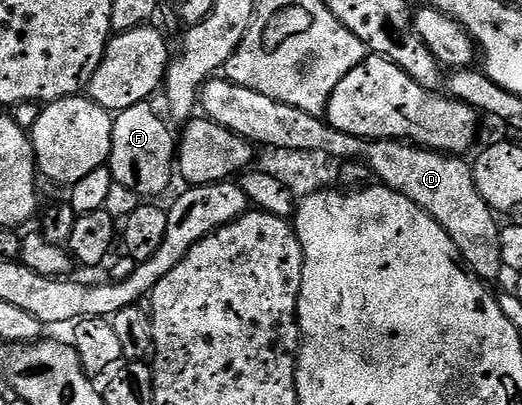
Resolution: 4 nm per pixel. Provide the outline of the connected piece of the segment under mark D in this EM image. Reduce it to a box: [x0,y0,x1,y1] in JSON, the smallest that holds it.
[201,77,504,281]

